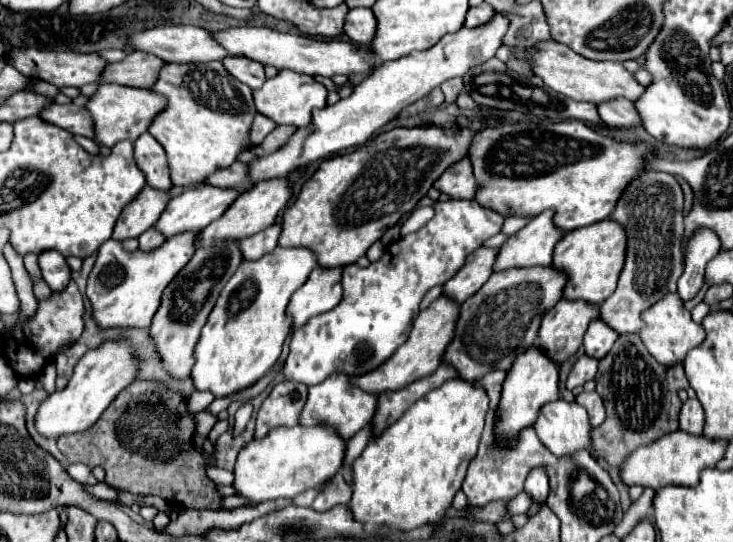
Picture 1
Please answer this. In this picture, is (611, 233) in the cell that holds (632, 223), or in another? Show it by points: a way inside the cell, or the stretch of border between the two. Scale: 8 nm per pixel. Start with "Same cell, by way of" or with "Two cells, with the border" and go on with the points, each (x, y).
Two cells, with the border (598, 306), (613, 294), (615, 288), (617, 288), (619, 274), (625, 263), (625, 231), (620, 224), (609, 218)

